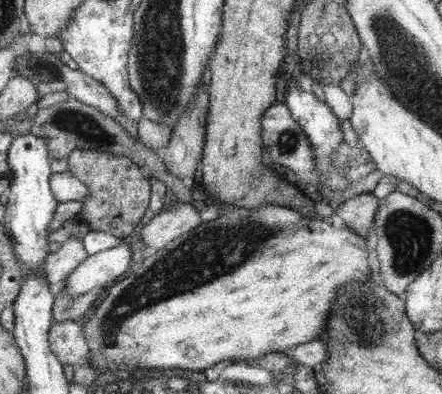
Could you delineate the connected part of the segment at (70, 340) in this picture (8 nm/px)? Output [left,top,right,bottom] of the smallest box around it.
[49,321,89,365]

